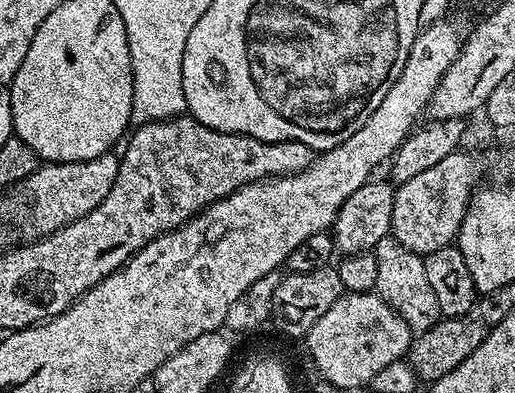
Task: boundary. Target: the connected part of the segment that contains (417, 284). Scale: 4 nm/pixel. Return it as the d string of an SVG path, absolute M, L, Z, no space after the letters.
M392 236L381 239L374 247L377 259L377 283L374 292L389 307L396 309L413 331L431 329L443 317L441 307L437 307L437 298L433 295L429 278L425 275L425 263L420 254L401 247L401 243Z

